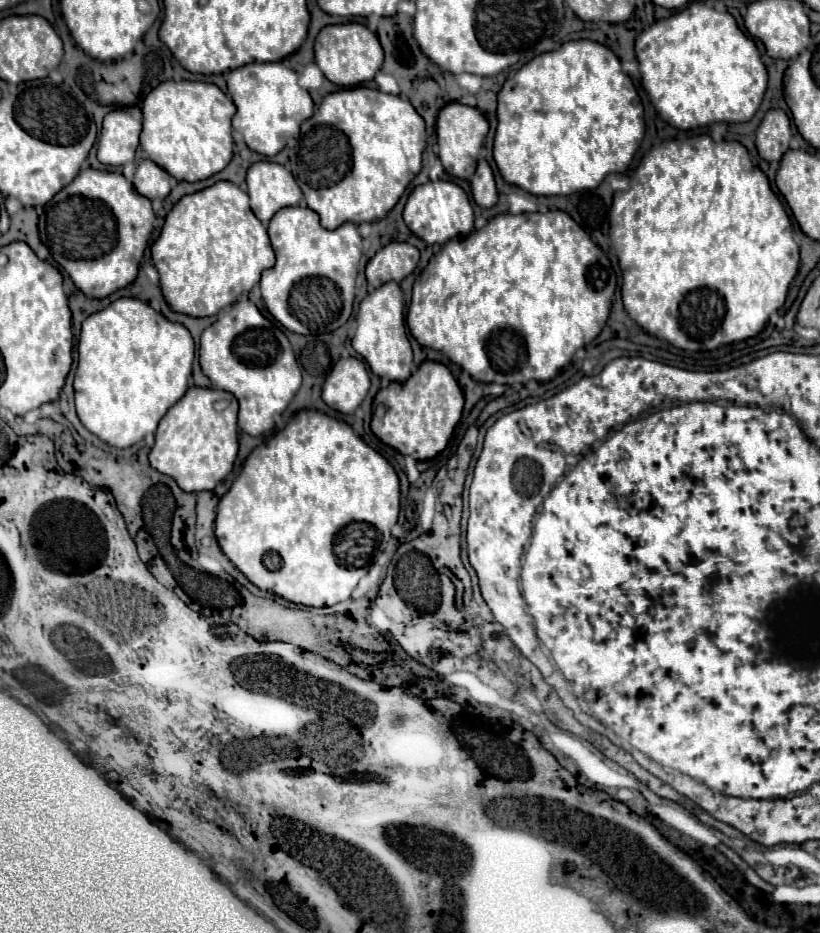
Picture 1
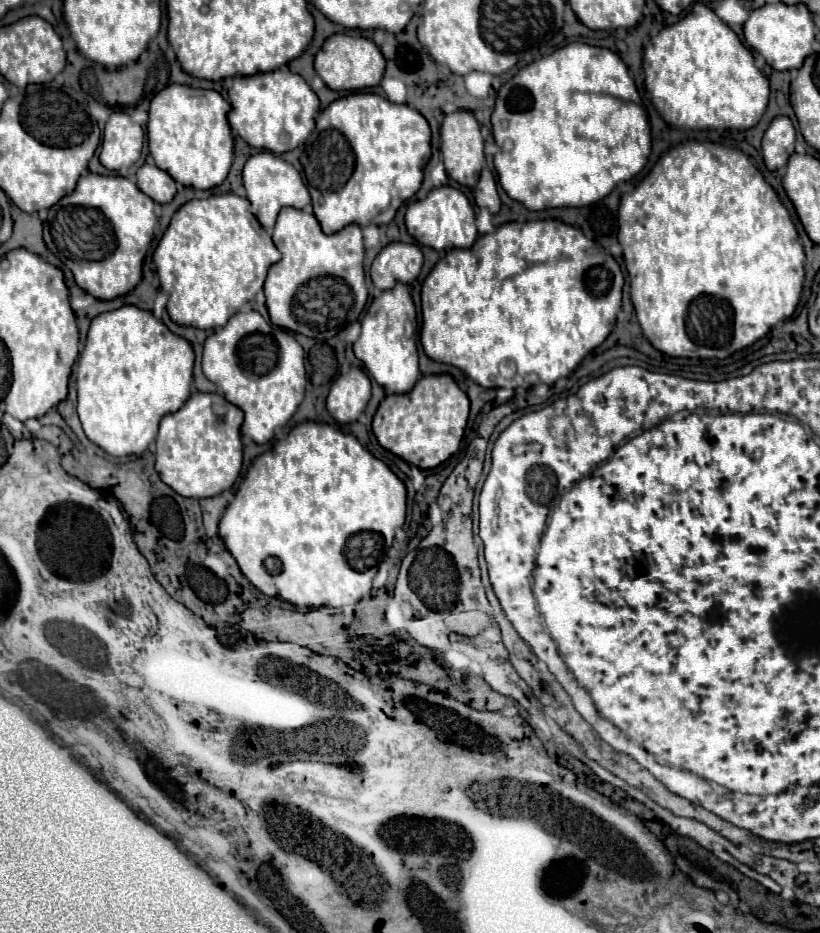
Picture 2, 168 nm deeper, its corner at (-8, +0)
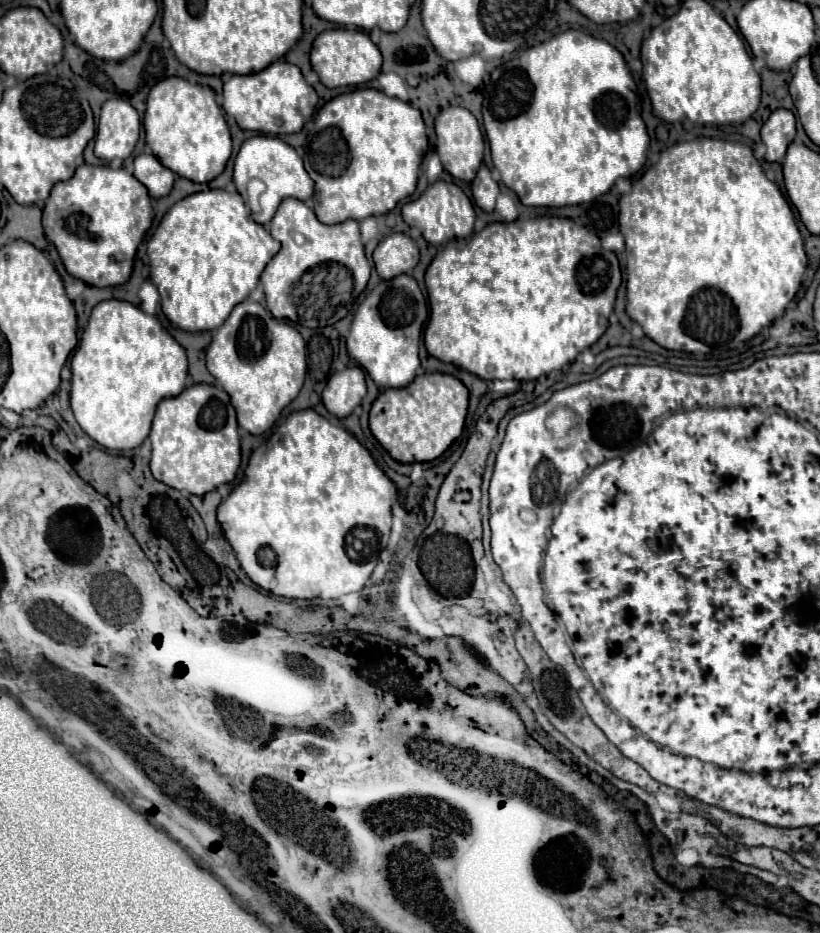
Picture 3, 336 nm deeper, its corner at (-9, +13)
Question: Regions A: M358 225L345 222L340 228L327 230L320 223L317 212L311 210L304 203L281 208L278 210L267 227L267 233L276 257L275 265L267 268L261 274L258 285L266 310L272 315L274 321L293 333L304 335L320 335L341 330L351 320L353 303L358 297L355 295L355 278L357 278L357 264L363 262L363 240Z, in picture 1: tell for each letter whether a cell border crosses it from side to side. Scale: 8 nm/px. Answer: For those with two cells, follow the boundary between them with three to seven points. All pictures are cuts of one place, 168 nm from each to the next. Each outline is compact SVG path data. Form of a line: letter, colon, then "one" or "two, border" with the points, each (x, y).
A: one

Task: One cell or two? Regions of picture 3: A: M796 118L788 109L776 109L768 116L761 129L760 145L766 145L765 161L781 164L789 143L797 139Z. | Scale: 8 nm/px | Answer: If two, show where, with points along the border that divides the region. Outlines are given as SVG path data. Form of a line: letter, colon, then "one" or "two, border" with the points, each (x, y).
A: one

